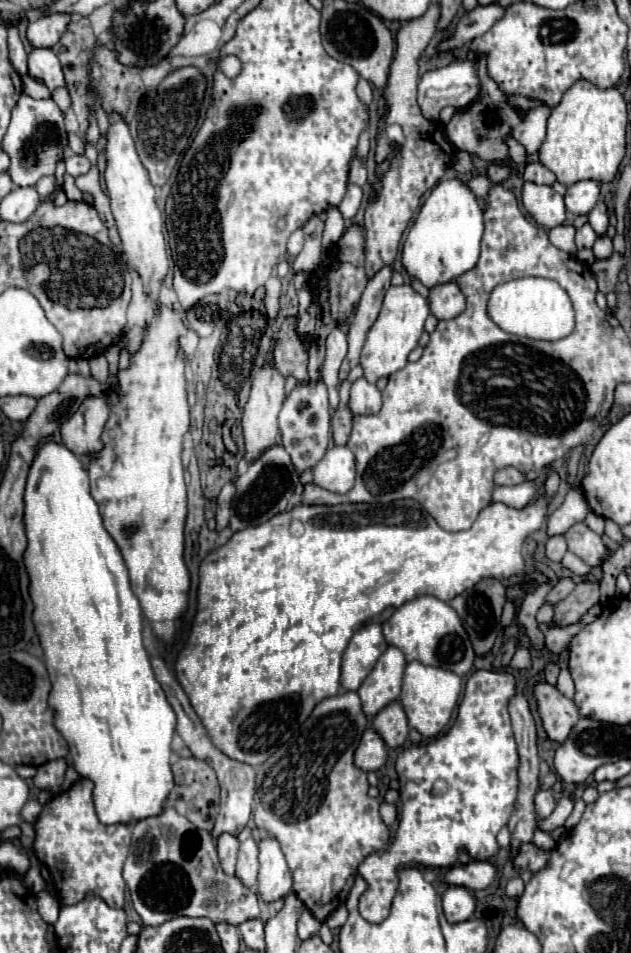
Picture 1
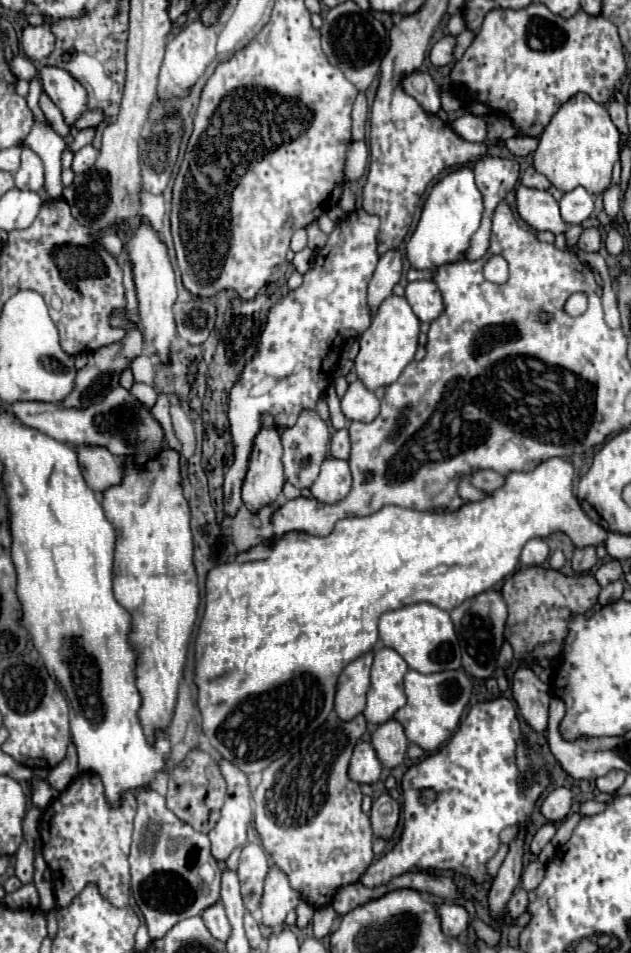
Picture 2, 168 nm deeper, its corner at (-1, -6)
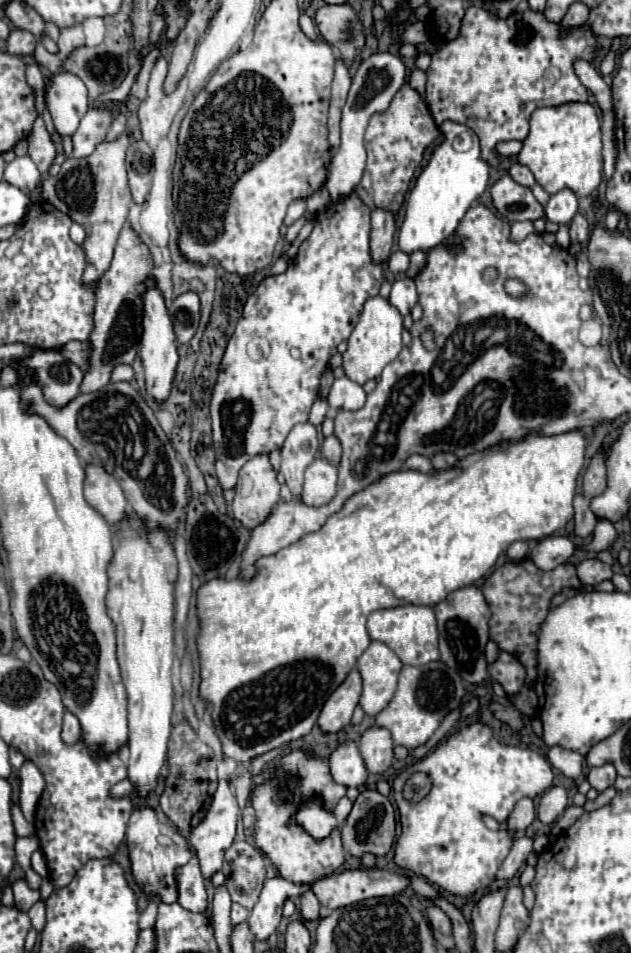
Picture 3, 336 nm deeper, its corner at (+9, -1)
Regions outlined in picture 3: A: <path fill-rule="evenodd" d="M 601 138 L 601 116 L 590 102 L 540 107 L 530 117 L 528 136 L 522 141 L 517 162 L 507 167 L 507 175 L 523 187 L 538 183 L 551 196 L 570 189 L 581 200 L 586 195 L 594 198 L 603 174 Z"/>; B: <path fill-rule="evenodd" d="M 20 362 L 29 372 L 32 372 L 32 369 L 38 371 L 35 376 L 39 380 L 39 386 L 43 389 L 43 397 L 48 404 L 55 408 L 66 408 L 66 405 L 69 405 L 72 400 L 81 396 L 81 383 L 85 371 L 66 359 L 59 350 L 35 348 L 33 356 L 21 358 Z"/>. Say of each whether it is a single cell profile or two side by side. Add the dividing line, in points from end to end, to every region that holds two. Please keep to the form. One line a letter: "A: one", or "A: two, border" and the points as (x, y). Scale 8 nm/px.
A: two, border (517, 162), (523, 164), (531, 172), (536, 182)
B: one

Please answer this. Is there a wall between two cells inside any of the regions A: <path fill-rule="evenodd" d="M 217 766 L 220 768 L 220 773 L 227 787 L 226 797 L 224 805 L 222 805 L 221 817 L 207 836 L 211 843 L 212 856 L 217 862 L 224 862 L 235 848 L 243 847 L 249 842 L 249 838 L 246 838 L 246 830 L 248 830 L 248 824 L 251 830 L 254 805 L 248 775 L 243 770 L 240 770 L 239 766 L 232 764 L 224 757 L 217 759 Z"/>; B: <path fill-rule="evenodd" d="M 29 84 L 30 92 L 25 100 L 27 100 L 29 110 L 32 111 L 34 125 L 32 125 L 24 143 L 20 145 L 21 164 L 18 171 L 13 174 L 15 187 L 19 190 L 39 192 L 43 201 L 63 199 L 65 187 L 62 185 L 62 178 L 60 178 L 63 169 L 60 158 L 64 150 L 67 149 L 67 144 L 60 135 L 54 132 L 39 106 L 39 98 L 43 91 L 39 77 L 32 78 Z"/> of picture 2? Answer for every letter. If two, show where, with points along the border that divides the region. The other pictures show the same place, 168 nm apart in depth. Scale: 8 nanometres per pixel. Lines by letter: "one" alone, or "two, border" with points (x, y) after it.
A: one
B: two, border (23, 144), (25, 143), (39, 157), (43, 166), (43, 185), (39, 191)

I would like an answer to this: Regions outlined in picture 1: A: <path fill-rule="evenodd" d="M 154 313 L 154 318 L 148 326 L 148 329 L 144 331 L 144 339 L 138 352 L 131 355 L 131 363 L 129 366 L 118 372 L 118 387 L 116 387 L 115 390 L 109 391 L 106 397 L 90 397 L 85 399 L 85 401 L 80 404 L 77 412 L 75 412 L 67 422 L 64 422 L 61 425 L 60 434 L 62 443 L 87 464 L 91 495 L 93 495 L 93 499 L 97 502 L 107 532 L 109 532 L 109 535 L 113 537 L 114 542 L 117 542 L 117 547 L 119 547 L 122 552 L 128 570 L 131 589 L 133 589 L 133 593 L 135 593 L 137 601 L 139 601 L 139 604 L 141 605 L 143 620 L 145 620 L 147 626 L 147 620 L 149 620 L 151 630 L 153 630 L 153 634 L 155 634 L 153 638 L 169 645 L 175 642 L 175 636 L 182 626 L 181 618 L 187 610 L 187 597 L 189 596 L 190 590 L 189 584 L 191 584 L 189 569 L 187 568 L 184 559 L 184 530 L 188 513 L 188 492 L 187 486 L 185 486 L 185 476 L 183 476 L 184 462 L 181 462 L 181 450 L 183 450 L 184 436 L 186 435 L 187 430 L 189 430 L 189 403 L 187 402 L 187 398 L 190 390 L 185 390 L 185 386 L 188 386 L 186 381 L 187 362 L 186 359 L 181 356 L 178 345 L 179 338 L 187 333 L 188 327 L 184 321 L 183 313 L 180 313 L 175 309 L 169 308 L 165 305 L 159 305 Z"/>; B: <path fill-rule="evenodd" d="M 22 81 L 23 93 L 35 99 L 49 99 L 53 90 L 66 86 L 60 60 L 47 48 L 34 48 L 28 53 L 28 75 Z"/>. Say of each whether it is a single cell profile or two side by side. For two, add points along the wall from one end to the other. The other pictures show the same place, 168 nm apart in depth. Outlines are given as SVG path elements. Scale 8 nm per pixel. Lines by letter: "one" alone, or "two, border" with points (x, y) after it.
A: two, border (108, 396), (109, 414), (100, 435), (103, 447), (86, 463)
B: two, border (28, 75), (43, 83), (51, 91)

